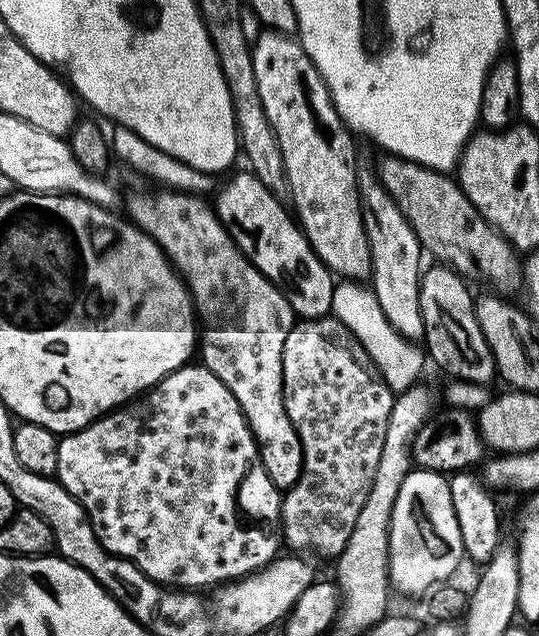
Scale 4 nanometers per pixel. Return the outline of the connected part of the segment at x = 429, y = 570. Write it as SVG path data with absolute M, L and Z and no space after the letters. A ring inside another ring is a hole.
M412 470L395 488L396 499L388 529L389 582L396 592L423 595L450 580L465 554L448 478L439 471Z

